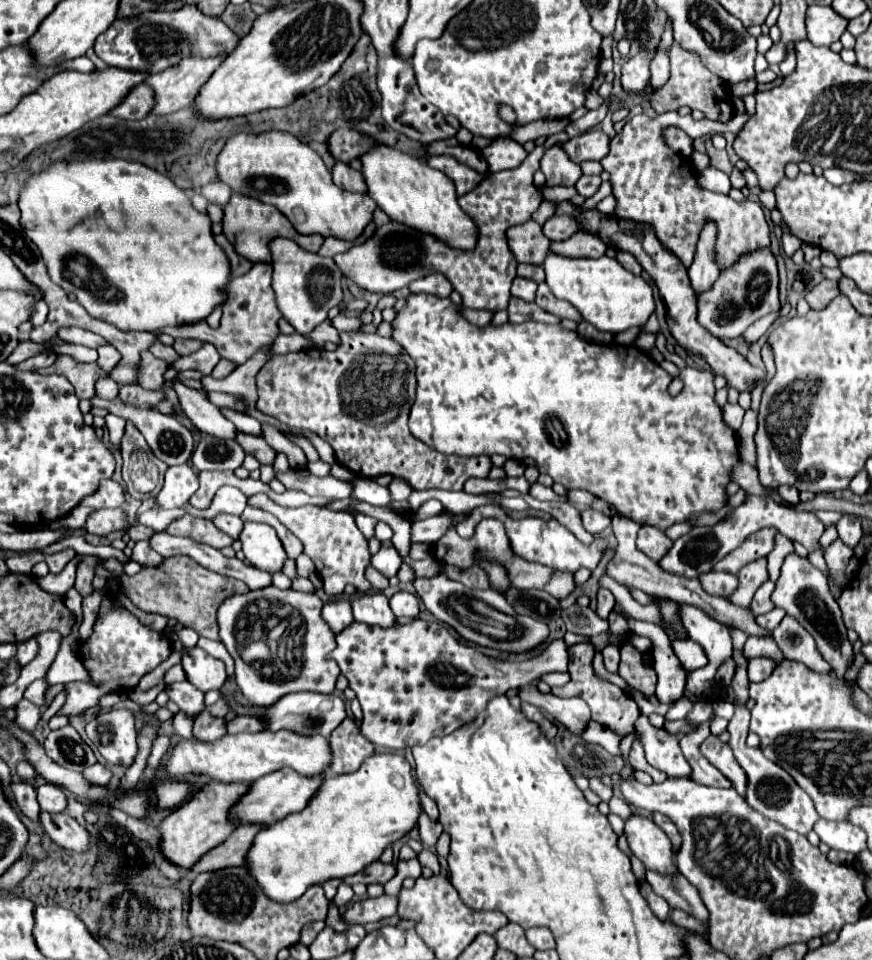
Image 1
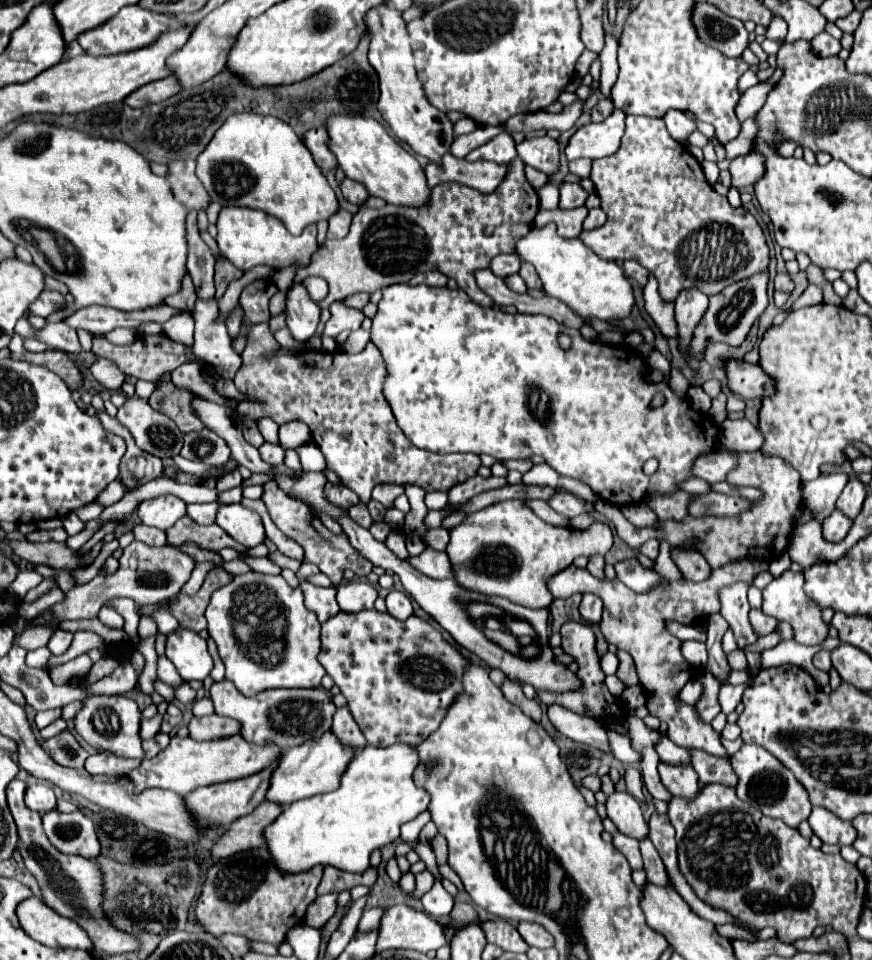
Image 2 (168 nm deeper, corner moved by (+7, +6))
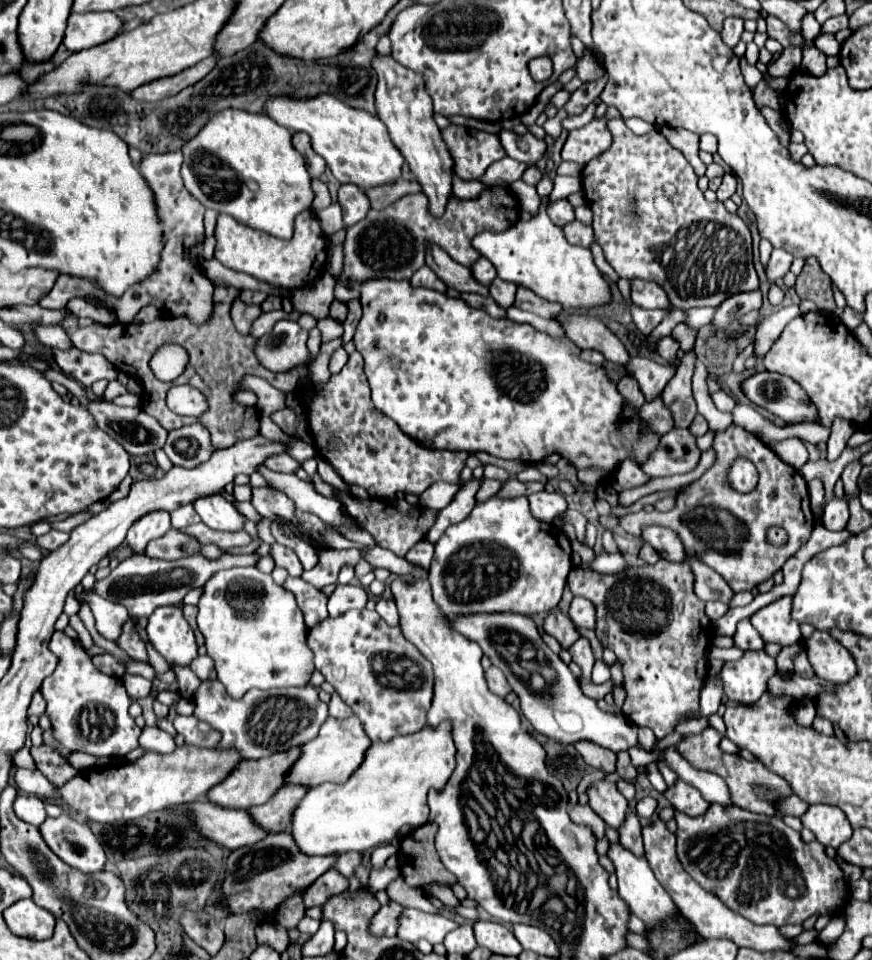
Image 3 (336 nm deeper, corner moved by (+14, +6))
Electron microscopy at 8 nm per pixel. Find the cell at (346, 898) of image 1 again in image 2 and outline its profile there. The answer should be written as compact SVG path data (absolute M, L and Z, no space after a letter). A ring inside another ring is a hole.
M329 892L325 896L319 896L305 914L305 924L311 928L323 928L325 922L337 912L337 896L339 892Z

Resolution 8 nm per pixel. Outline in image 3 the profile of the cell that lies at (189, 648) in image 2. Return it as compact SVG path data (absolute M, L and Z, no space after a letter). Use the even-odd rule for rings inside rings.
M178 606L156 608L148 618L146 632L152 646L170 664L188 666L198 654L194 632L182 614L182 608Z

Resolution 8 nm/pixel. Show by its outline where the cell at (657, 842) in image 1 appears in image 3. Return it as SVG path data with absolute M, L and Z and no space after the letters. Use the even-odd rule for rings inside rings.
M598 780L592 782L586 790L588 798L590 798L590 808L612 828L618 828L622 824L622 820L626 818L628 812L628 802L626 798L618 792L614 782L608 780Z

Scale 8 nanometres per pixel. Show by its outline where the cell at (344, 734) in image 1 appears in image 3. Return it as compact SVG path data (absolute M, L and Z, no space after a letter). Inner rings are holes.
M334 692L330 702L328 702L328 708L330 708L330 716L338 716L338 718L346 718L346 716L352 716L352 710L350 706L344 704L344 700Z

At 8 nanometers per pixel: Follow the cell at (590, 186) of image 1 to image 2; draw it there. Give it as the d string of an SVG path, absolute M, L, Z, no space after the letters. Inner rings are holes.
M563 182L561 184L561 202L559 208L577 208L583 206L589 192L579 182Z

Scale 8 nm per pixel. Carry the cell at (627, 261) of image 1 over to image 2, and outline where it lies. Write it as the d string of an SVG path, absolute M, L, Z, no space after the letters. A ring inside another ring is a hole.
M625 260L623 262L623 270L625 270L627 278L631 278L631 280L639 282L641 286L645 286L645 282L647 282L647 270L637 260Z

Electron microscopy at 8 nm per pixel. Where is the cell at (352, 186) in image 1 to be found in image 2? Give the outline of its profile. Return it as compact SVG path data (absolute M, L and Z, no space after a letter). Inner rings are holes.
M345 178L341 182L341 192L343 192L345 200L349 200L351 204L357 204L357 206L363 204L367 200L367 196L369 196L361 182L355 182L355 180L349 180L349 178Z

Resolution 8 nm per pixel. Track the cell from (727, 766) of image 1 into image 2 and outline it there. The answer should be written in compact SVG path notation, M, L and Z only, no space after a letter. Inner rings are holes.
M749 556L749 558L741 558L737 562L729 562L721 568L715 568L711 572L709 580L703 580L697 584L693 584L689 580L667 582L667 584L659 584L649 594L637 594L637 592L629 590L619 580L597 580L595 576L589 574L589 570L581 570L571 564L569 568L551 576L547 582L547 588L553 594L553 598L569 598L575 592L591 592L591 594L601 596L601 600L605 604L605 614L607 614L607 622L601 624L601 632L609 644L613 644L633 656L635 666L637 666L637 676L647 690L647 708L649 708L651 716L655 716L667 724L669 740L675 744L681 744L683 748L697 748L711 756L729 758L727 750L721 744L721 734L717 734L711 726L697 722L695 708L679 702L679 698L677 698L683 684L693 678L693 668L681 656L681 650L679 650L681 640L677 640L675 636L671 636L667 632L663 620L671 618L671 620L677 620L683 624L693 624L693 620L697 620L697 616L709 616L713 612L719 612L721 588L733 586L737 582L753 584L755 576L767 568L769 568L769 560L759 558L759 556Z

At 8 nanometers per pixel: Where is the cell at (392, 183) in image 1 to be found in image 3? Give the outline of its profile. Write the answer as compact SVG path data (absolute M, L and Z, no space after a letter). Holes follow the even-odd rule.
M318 94L312 100L274 96L272 100L266 100L264 114L292 132L308 134L314 152L326 160L328 168L342 184L356 184L358 188L368 190L392 182L402 174L402 154L388 138L384 122L366 110L346 106L332 94Z

